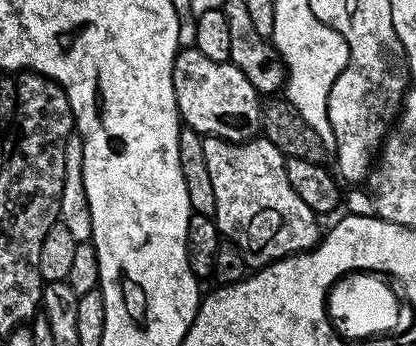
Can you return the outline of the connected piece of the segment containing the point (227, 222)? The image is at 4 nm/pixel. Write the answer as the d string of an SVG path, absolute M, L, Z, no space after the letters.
M203 136L205 162L213 178L213 195L217 197L214 221L219 235L241 250L245 262L258 270L274 260L284 260L296 252L310 252L321 239L317 214L289 186L287 165L282 152L266 138L243 143Z

